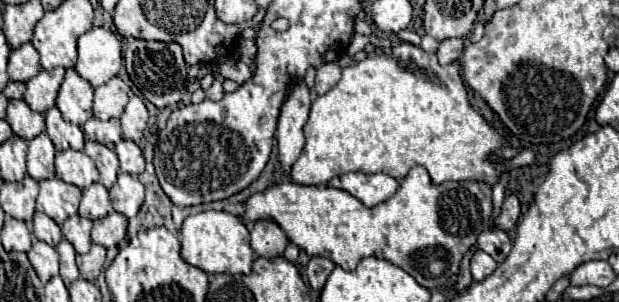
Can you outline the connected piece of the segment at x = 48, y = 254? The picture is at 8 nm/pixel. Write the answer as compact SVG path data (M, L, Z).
M32 240L32 248L28 250L28 260L34 266L36 274L44 284L58 274L58 252L54 246L44 244L42 240Z

